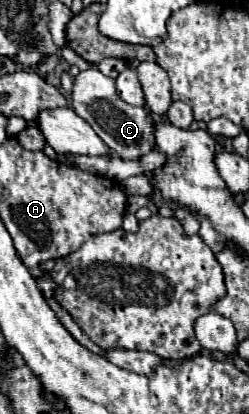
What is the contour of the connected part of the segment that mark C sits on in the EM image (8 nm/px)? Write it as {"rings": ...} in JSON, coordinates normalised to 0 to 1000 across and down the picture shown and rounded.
{"rings":[[[394,164],[321,169],[297,188],[289,208],[289,261],[313,280],[329,280],[386,324],[490,382],[490,386],[554,386],[618,357],[618,314],[602,295],[602,271],[570,256],[506,251],[458,208],[458,188],[418,184]]]}

